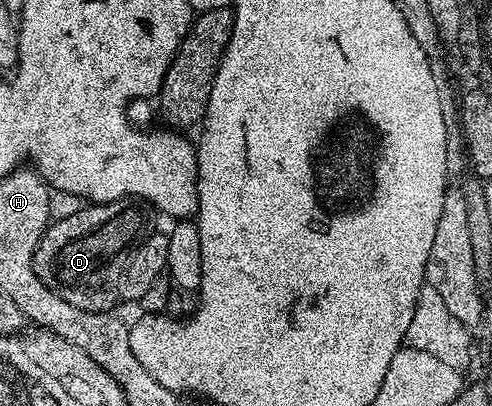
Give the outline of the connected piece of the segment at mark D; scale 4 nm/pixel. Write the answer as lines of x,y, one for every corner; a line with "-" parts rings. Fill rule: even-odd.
124,199
84,205
81,211
49,223
32,255
36,276
62,301
78,309
111,312
118,303
118,277
124,268
120,256
133,246
140,231
140,211
135,205
-
115,255
120,256
112,259

